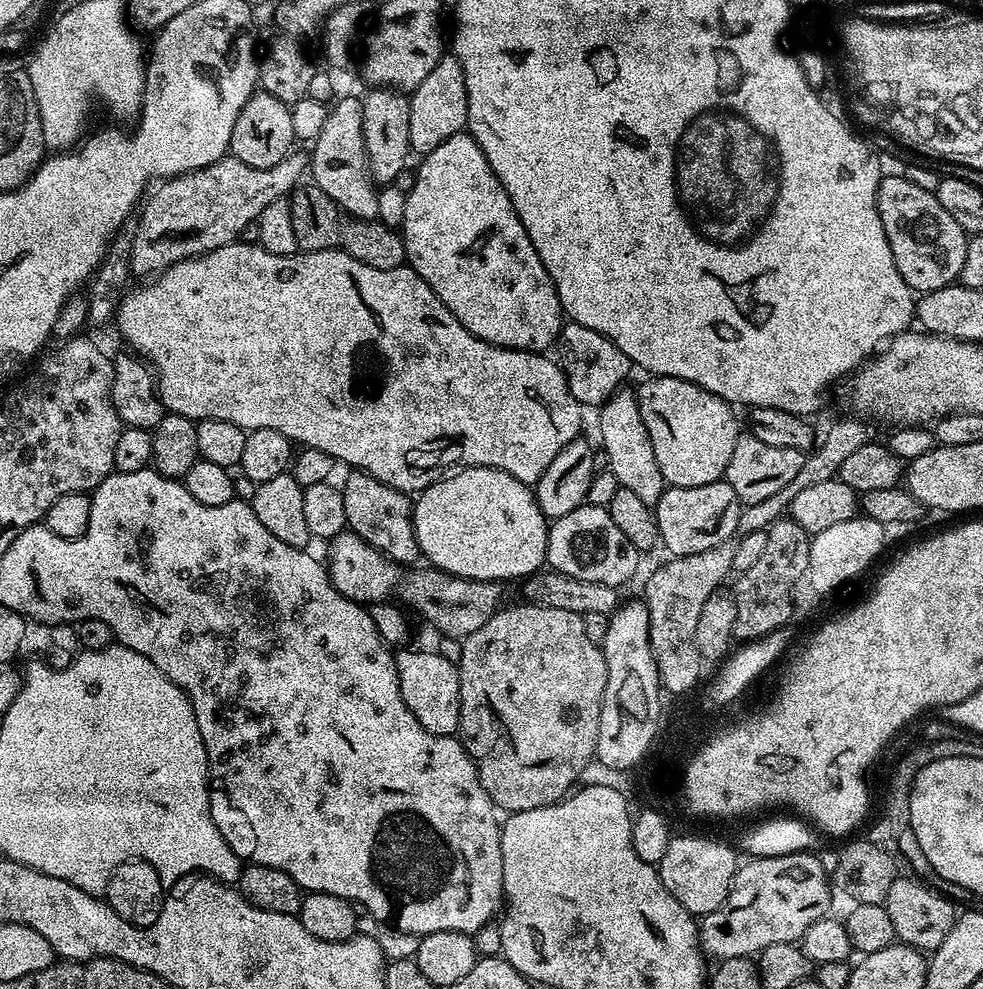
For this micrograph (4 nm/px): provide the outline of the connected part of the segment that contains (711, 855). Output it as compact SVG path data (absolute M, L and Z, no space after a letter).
M673 835L658 863L658 871L662 886L670 890L674 898L691 916L703 918L726 902L726 894L730 894L730 886L736 877L738 859L737 849L723 844L720 840L711 840L708 836Z

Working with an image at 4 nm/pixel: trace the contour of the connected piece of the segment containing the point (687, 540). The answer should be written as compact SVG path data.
M715 480L706 486L686 486L685 488L665 487L662 498L654 506L656 513L656 525L660 531L663 547L668 547L673 557L701 554L718 546L723 540L735 537L735 528L738 526L738 518L742 505L738 494L734 494L734 486L730 486L727 480Z

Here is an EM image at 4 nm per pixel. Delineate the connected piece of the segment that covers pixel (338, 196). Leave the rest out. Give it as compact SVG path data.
M352 96L338 100L327 109L321 133L311 141L310 180L349 217L374 220L380 214L378 188L368 173L368 155L362 130L362 103Z

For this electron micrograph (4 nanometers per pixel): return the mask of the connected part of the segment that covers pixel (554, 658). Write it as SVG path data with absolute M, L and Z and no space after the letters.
M519 602L513 608L501 607L479 630L474 630L459 645L458 667L460 670L460 731L458 739L464 745L472 761L476 763L476 773L480 776L486 794L492 799L497 809L505 813L525 812L542 806L557 804L573 791L576 779L588 768L588 763L593 763L598 742L598 726L602 714L602 698L606 690L606 658L604 649L590 642L586 634L584 618L578 614L570 614L570 610L558 610L554 606L529 604Z

